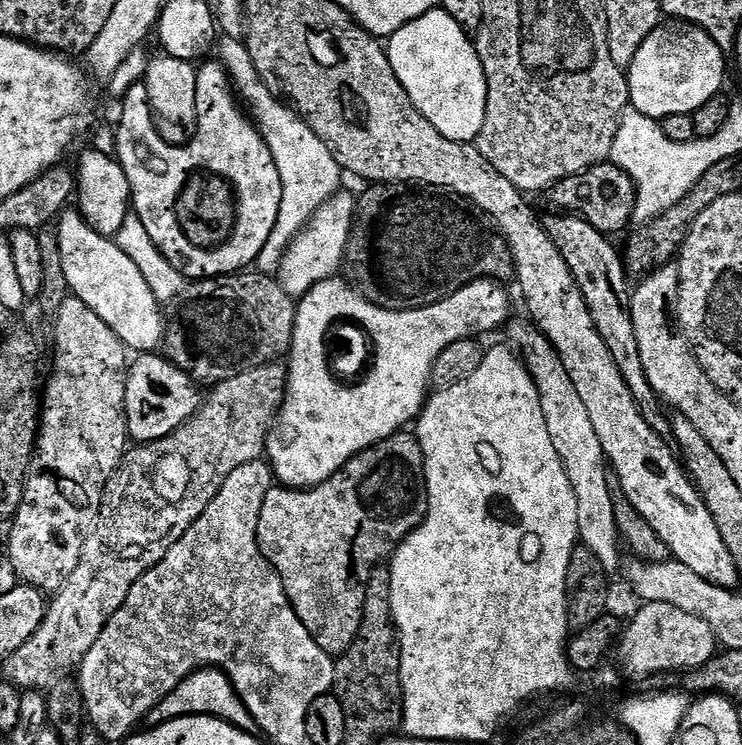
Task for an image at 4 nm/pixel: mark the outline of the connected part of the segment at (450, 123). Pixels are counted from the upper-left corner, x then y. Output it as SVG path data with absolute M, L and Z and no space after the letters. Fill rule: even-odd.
M437 6L387 37L386 51L390 58L390 66L394 66L398 82L402 82L410 102L428 119L430 126L434 126L438 134L454 142L473 143L480 135L482 122L486 118L488 87L480 56L476 53L476 45L470 39L469 33L464 32L462 26L458 26L458 22L450 18L450 14L446 14L443 8Z

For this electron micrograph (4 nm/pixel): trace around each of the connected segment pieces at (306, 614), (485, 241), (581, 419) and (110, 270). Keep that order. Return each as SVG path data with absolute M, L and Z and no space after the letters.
M408 430L398 431L390 438L386 438L372 448L358 453L354 458L350 458L350 462L346 462L346 466L338 469L326 482L303 490L274 486L266 494L266 498L262 498L262 514L258 514L258 530L256 531L256 541L260 547L260 553L264 555L266 562L270 562L270 566L276 571L278 578L282 578L282 586L286 590L286 598L290 602L294 614L298 614L302 626L306 626L306 630L310 630L310 638L314 638L314 642L318 642L318 646L322 646L326 655L338 658L352 645L358 634L358 626L362 622L364 586L368 583L370 574L391 557L396 547L421 524L427 513L428 497L424 487L424 455L420 449L419 440Z
M373 184L365 189L360 200L358 196L354 204L343 263L346 268L348 266L347 279L351 287L372 304L388 308L391 312L405 312L408 308L425 308L437 304L476 280L505 282L513 279L512 251L508 244L483 219L475 220L471 211L468 213L455 208L451 199L423 186Z
M513 319L507 325L506 333L513 340L511 343L522 353L522 360L536 384L538 398L542 402L542 414L546 414L546 430L550 430L550 442L554 442L554 450L558 450L566 478L570 478L574 502L578 502L579 543L590 554L594 554L605 573L619 573L622 568L622 541L615 522L613 499L605 483L610 465L604 459L602 442L598 442L598 434L590 423L590 414L586 406L582 406L582 398L578 398L578 390L574 390L570 374L566 374L562 358L558 358L554 346L540 333L539 328L527 319L524 320Z
M65 207L60 213L55 233L71 295L85 302L106 326L110 326L127 349L134 349L138 354L153 353L163 343L165 319L161 303L154 298L138 266L111 237L93 230L75 207Z

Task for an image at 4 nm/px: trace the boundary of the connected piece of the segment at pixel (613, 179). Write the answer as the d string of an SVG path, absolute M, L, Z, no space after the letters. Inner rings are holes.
M611 162L596 164L578 176L558 181L547 189L546 196L552 199L552 204L556 207L553 209L580 216L590 226L594 226L594 230L605 234L620 232L628 223L631 225L636 212L636 184L626 172Z

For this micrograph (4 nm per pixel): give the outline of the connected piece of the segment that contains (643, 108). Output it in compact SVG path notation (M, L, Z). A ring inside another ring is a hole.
M664 22L642 42L634 62L626 69L631 107L657 122L670 114L691 116L710 98L721 95L726 52L697 24Z

